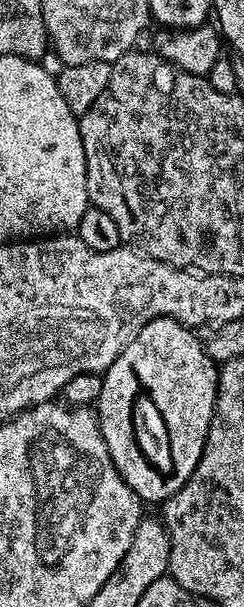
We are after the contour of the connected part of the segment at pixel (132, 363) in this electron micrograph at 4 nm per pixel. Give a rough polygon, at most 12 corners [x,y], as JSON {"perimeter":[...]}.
{"perimeter":[[148,322],[102,376],[100,434],[143,502],[196,470],[219,365]]}

